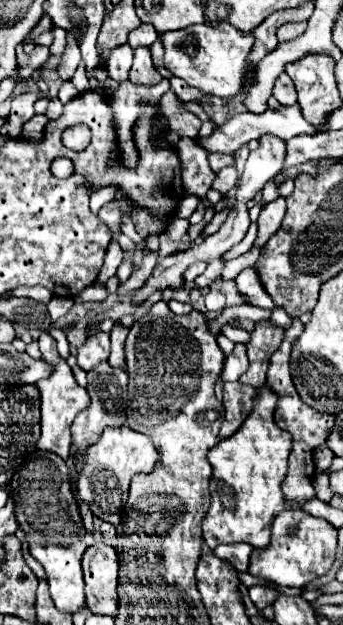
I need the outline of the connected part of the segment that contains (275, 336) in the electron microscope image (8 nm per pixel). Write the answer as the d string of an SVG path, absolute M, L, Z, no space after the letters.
M257 321L255 329L249 335L251 335L251 341L247 343L249 371L241 377L241 383L247 383L259 389L263 387L265 377L267 377L269 357L281 345L285 331L277 325L271 325L271 321Z

